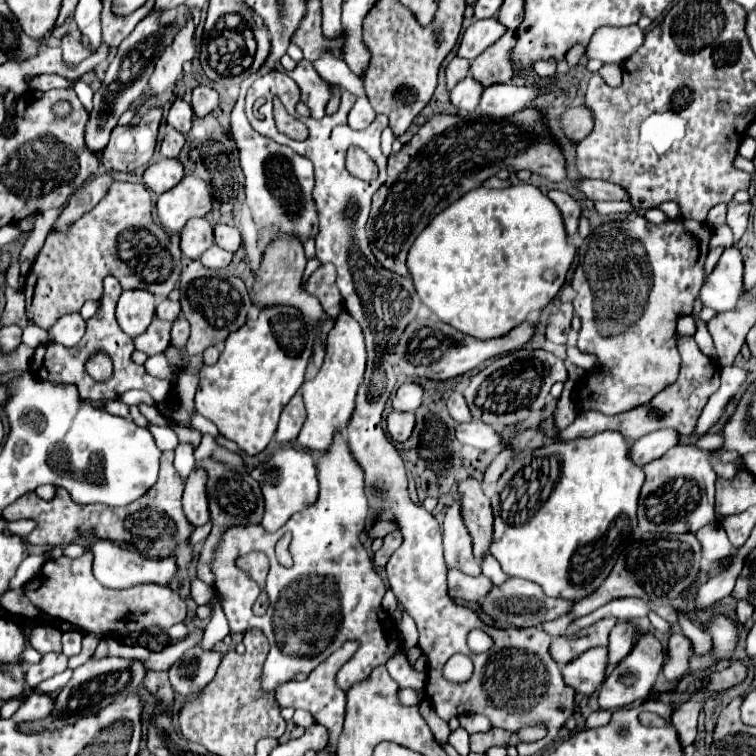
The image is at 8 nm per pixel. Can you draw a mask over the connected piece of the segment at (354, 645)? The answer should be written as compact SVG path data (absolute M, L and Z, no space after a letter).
M345 642L345 646L337 648L321 666L317 666L307 680L303 682L287 682L285 686L277 688L277 702L281 706L291 706L291 708L303 708L309 710L311 716L315 718L317 724L325 726L329 730L331 740L339 740L341 728L343 728L343 716L345 716L345 692L337 686L335 674L341 664L345 664L359 648L359 642Z

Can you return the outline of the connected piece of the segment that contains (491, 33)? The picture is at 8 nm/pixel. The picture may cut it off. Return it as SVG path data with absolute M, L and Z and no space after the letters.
M495 18L477 20L465 30L461 44L457 48L457 56L475 60L485 48L495 44L503 34L505 34L505 28Z

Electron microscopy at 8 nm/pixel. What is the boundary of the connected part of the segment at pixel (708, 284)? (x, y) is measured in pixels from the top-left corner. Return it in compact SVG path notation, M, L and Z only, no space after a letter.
M737 246L725 248L719 262L705 278L699 298L703 306L713 308L715 312L733 310L743 292L743 260Z

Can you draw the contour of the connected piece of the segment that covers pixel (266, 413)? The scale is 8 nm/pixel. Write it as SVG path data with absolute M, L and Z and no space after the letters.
M271 306L267 310L261 310L255 322L249 320L241 326L241 330L229 334L217 364L205 366L201 370L199 390L195 396L197 412L207 420L211 420L217 426L219 434L233 440L245 454L249 456L259 454L271 442L283 406L293 398L293 394L303 384L305 368L311 358L313 340L315 340L315 328L309 326L293 308L283 310L283 306Z

